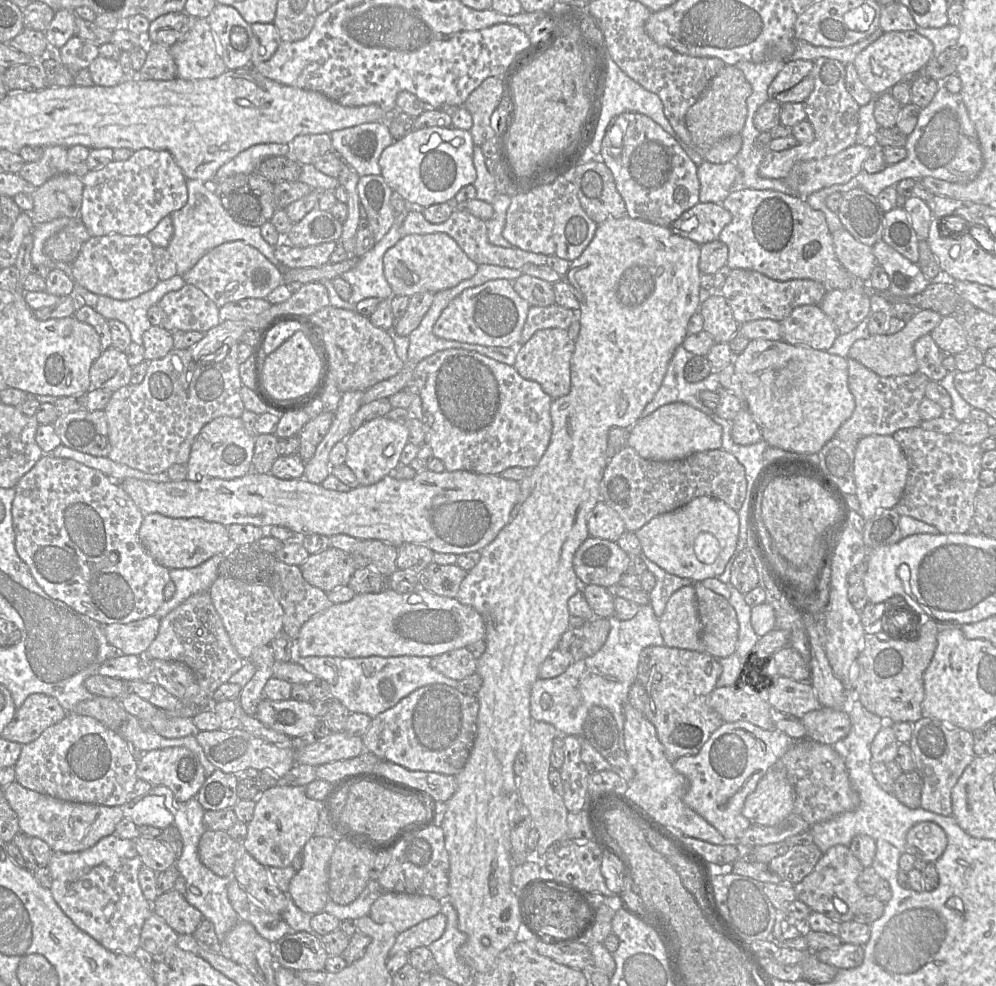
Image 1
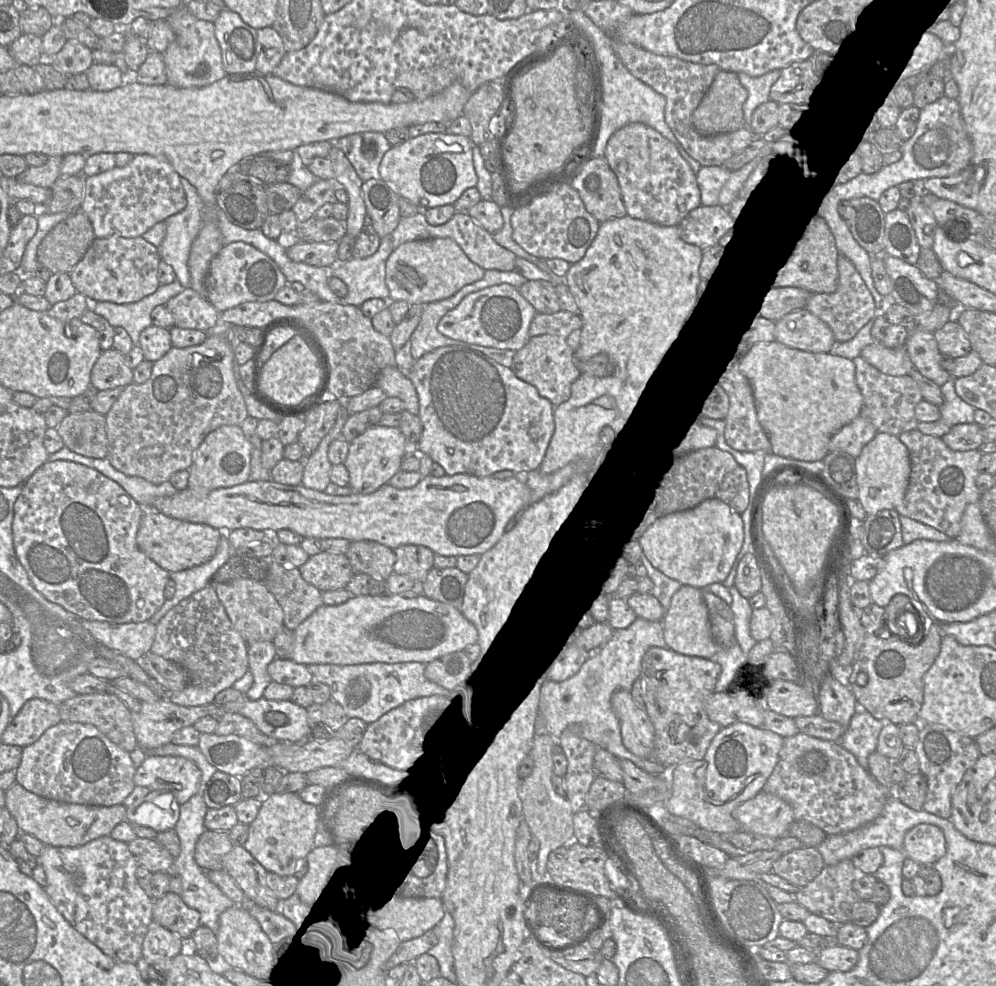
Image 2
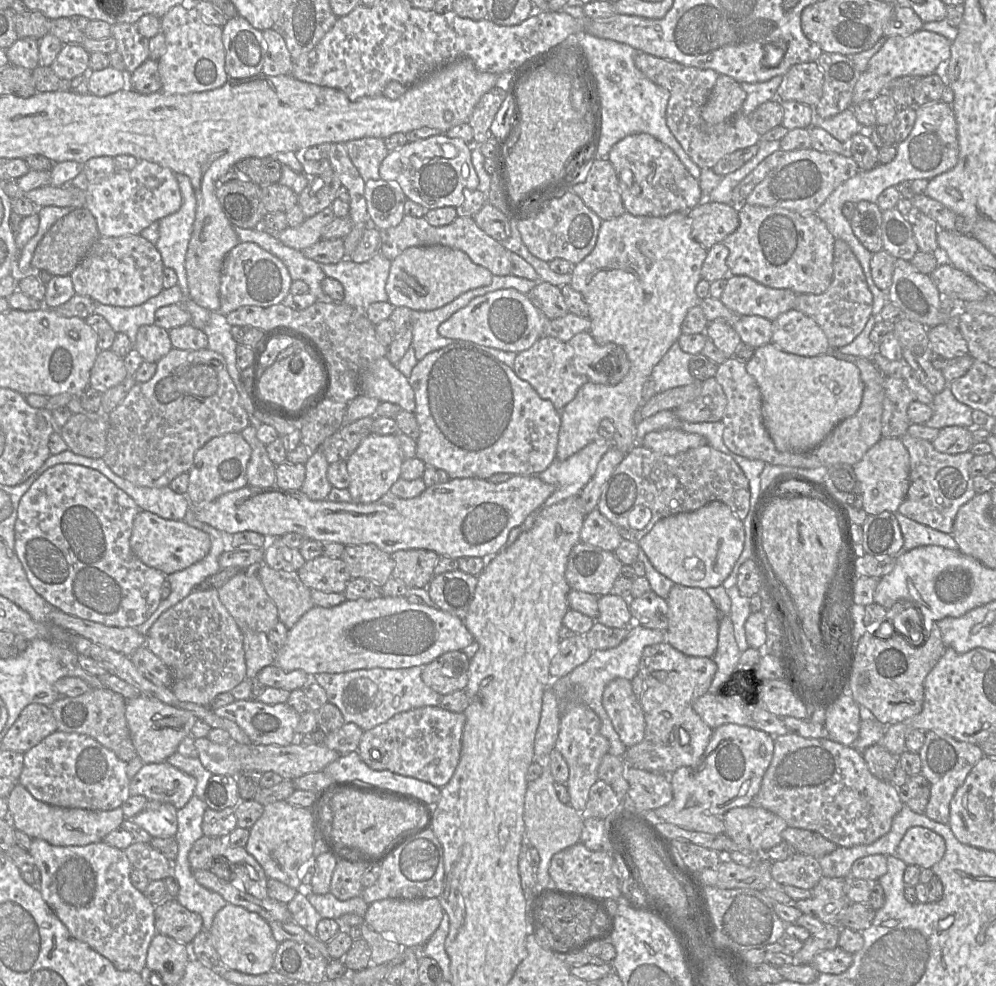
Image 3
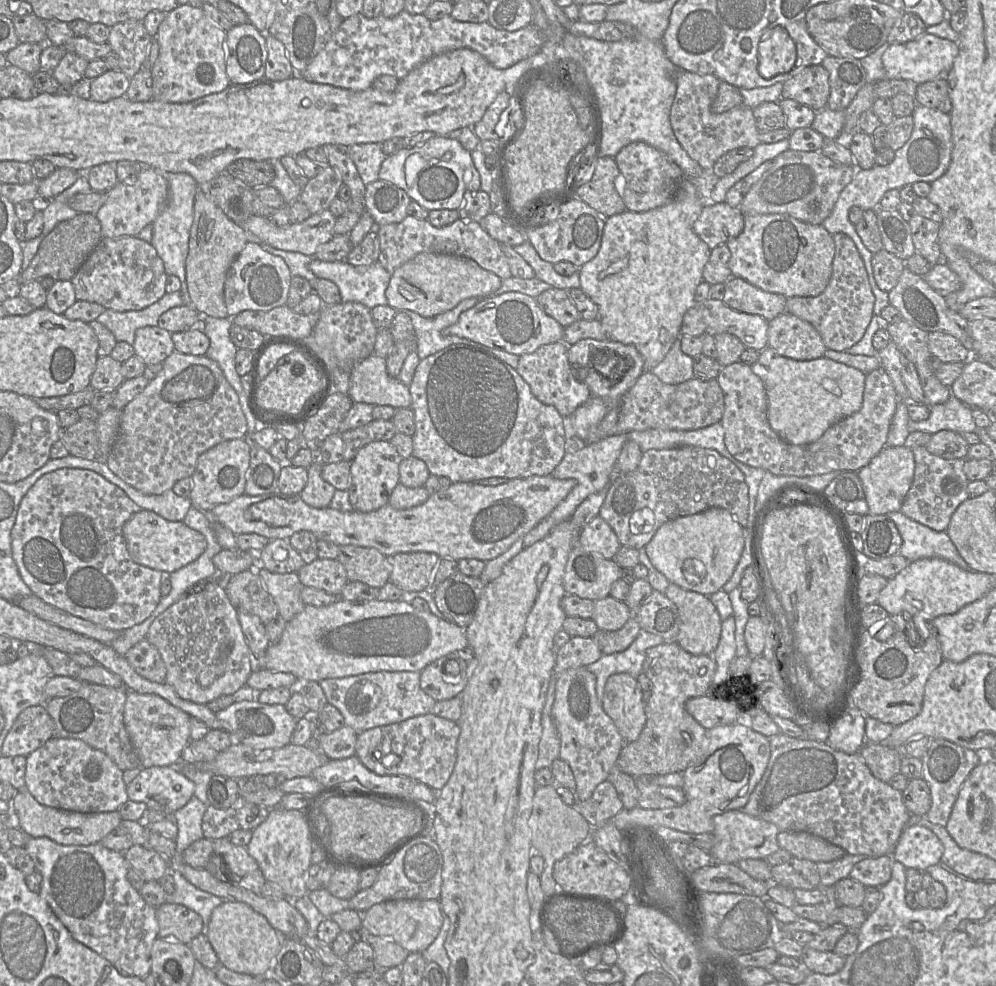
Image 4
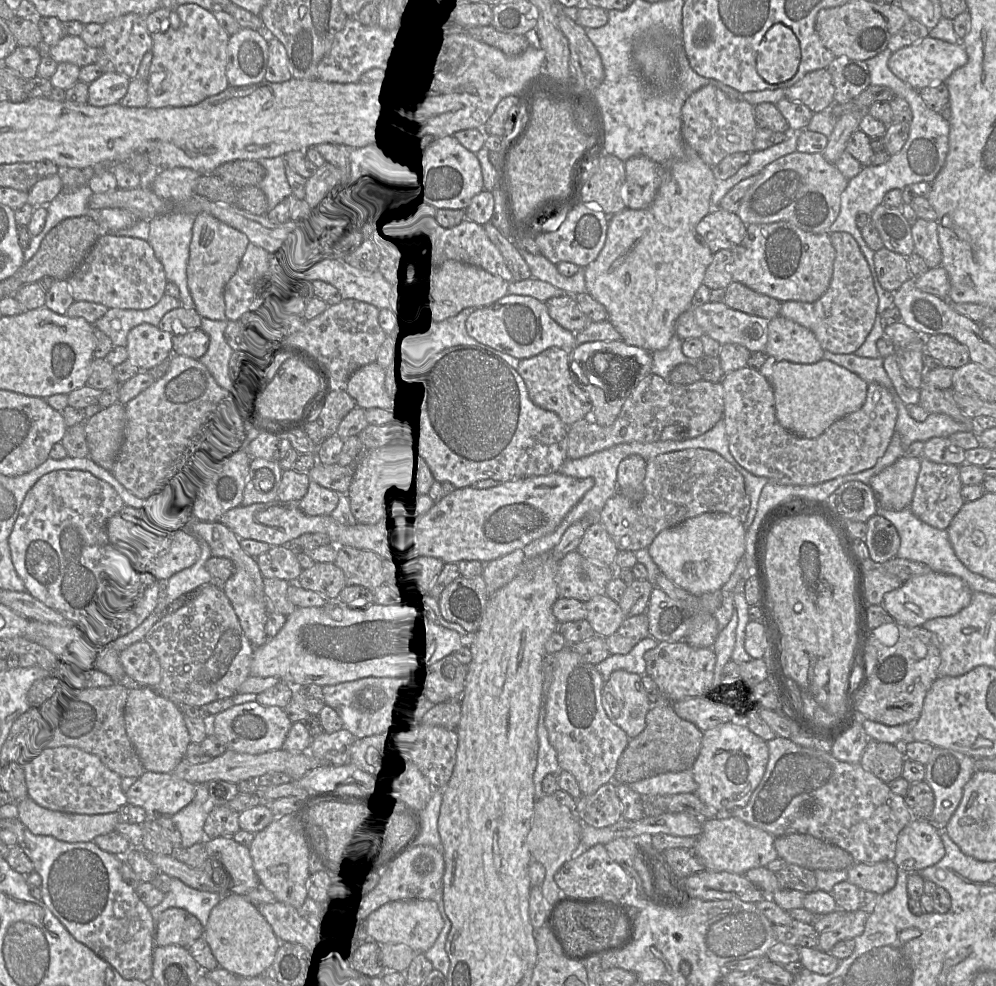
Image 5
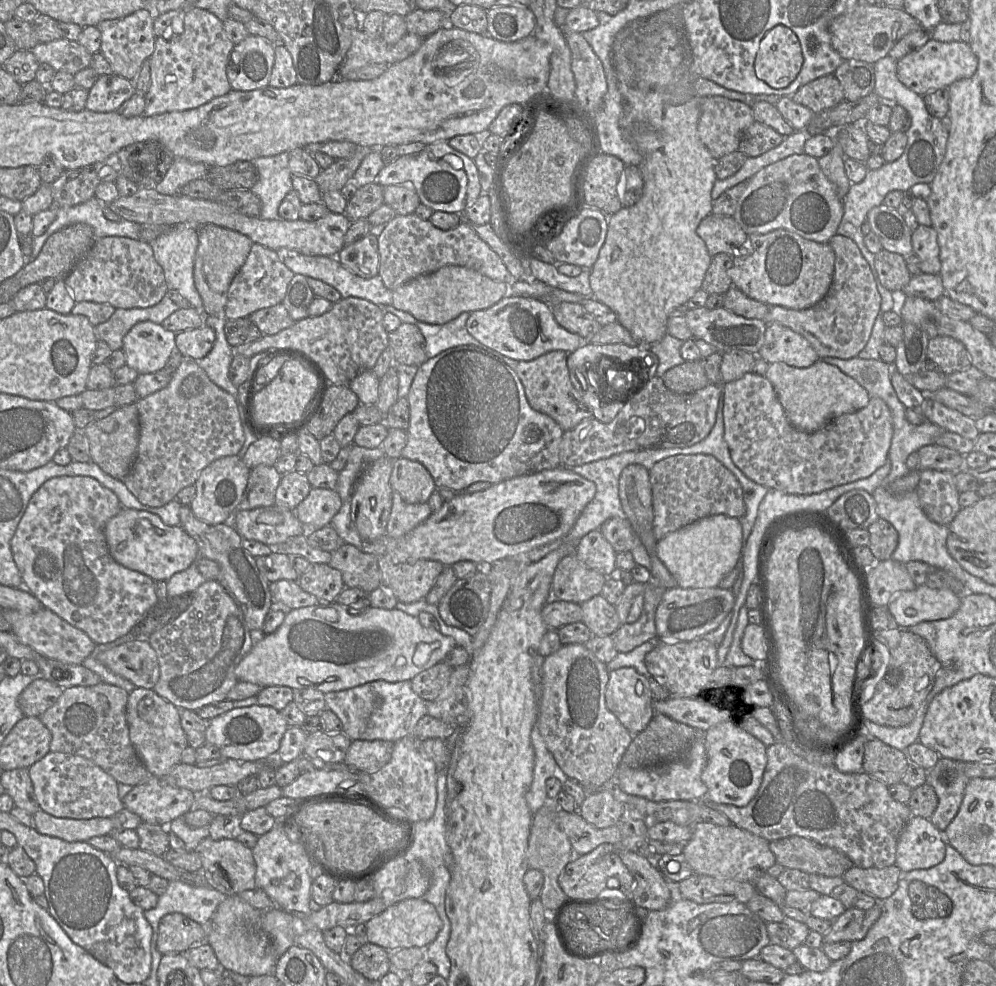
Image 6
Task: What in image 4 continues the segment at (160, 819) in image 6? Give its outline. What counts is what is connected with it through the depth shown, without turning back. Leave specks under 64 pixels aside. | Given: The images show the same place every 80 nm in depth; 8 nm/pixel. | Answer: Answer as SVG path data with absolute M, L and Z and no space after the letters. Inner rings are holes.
M176 766L143 768L127 785L128 798L143 802L150 810L173 814L194 795L194 783Z

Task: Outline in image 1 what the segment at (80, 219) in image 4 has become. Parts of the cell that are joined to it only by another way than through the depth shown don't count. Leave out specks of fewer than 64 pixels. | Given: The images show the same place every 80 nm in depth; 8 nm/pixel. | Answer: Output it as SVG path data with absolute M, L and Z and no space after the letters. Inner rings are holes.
M74 219L69 225L50 236L44 243L44 253L55 261L72 264L83 244L91 237L80 219Z

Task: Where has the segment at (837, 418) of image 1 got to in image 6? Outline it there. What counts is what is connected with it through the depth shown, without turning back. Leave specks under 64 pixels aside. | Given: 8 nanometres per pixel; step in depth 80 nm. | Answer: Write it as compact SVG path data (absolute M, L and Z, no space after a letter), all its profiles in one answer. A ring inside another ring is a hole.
M823 359L807 368L771 363L765 377L773 385L789 423L806 433L817 432L839 416L863 409L870 401L867 390L855 379Z

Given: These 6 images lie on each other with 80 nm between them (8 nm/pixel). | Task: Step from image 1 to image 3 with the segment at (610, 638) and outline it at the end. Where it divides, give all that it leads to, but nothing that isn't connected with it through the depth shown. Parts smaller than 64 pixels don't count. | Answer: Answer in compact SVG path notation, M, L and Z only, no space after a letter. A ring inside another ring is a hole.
M633 623L629 626L627 637L618 646L606 650L593 651L590 658L584 664L575 668L570 674L558 679L553 679L550 687L553 689L560 706L560 719L568 699L585 703L597 714L601 721L600 733L609 741L609 753L623 757L627 747L621 741L603 707L602 697L604 690L609 682L615 678L625 678L631 681L638 675L639 664L644 648L665 641L665 631L646 628Z

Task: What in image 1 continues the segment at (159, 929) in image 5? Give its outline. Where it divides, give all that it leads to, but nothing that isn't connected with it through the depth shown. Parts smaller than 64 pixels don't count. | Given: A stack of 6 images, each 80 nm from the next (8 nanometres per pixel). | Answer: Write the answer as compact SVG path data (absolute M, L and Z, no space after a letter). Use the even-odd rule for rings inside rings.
M175 889L160 894L152 902L152 909L181 939L193 938L192 935L204 919L202 913Z

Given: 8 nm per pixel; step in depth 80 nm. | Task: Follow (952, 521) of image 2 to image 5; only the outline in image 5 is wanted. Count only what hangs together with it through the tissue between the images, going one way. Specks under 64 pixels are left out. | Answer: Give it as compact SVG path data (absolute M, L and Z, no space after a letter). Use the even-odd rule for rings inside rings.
M925 457L920 459L920 466L916 488L909 508L917 518L926 524L940 530L947 530L965 503L961 494L963 484L960 479L960 467L935 463Z

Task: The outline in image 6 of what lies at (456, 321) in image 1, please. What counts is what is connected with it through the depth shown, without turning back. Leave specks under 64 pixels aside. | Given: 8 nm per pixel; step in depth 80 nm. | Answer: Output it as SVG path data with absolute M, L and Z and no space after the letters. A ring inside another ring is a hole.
M508 296L487 309L470 312L466 329L484 346L517 361L530 361L554 350L571 353L585 342L557 323L547 302L532 297Z

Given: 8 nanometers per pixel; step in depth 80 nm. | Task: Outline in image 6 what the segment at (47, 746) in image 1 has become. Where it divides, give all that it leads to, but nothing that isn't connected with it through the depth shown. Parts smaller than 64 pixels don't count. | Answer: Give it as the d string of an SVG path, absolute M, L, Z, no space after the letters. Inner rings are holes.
M50 751L30 766L28 773L40 808L52 816L71 819L112 817L124 808L118 796L118 782L85 757Z

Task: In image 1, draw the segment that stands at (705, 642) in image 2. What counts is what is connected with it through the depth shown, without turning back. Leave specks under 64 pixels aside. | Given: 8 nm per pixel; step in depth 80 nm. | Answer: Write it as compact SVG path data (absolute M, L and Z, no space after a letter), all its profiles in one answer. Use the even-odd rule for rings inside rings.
M685 585L670 596L659 621L666 646L705 651L694 585Z

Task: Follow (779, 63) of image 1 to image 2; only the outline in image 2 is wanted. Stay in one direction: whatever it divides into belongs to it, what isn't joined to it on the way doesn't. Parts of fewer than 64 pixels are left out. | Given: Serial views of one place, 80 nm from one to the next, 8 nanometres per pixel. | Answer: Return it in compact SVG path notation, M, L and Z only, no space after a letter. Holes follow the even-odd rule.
M780 69L772 70L757 77L746 73L738 73L740 82L748 90L748 97L743 105L745 124L748 124L752 113L759 105L770 100L771 87L780 75Z

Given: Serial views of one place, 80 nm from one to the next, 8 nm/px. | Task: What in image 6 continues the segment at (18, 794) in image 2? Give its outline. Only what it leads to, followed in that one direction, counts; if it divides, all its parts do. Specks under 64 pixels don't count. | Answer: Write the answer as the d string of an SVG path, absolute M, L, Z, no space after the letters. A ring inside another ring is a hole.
M42 809L33 815L34 829L40 834L67 842L87 842L90 838L109 835L114 827L111 817L71 819L52 816Z

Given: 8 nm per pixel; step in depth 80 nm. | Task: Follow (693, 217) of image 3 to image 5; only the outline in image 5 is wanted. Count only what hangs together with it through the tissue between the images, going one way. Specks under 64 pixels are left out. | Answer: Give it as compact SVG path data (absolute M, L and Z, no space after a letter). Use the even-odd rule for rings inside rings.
M714 207L696 226L696 232L705 240L714 254L719 250L732 250L742 243L746 237L747 225L736 213L731 213L718 207Z

